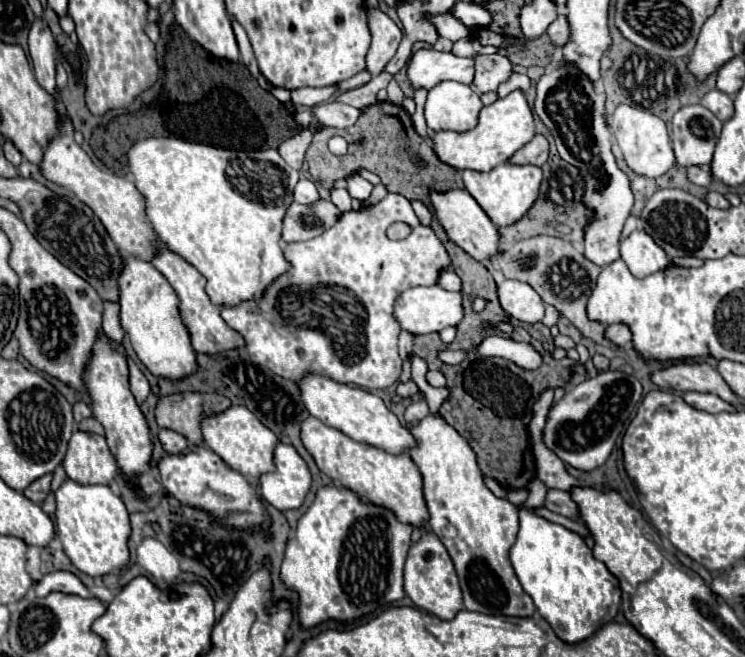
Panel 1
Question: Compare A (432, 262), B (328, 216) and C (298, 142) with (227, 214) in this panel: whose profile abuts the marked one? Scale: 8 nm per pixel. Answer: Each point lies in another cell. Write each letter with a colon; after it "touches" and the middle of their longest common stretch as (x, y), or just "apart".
A: touches (265, 286)
B: touches (282, 221)
C: touches (285, 162)

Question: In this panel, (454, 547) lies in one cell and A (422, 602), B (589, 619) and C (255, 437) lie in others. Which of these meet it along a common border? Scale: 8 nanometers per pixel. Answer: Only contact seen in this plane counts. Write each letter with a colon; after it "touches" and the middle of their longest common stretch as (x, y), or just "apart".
A: touches (452, 563)
B: touches (512, 565)
C: apart

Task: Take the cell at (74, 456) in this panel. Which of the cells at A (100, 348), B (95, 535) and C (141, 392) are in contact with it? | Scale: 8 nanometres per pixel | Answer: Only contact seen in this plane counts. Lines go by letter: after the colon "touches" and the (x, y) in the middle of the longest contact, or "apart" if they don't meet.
A: touches (111, 452)
B: touches (88, 484)
C: apart

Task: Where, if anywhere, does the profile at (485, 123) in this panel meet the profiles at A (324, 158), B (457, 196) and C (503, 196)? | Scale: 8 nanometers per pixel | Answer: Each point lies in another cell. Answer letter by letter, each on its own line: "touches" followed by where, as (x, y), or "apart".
A: touches (440, 160)
B: apart
C: touches (485, 171)

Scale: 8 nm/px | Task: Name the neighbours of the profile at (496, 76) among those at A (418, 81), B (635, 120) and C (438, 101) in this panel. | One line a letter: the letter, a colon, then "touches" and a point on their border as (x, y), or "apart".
A: touches (473, 71)
B: apart
C: touches (475, 90)

